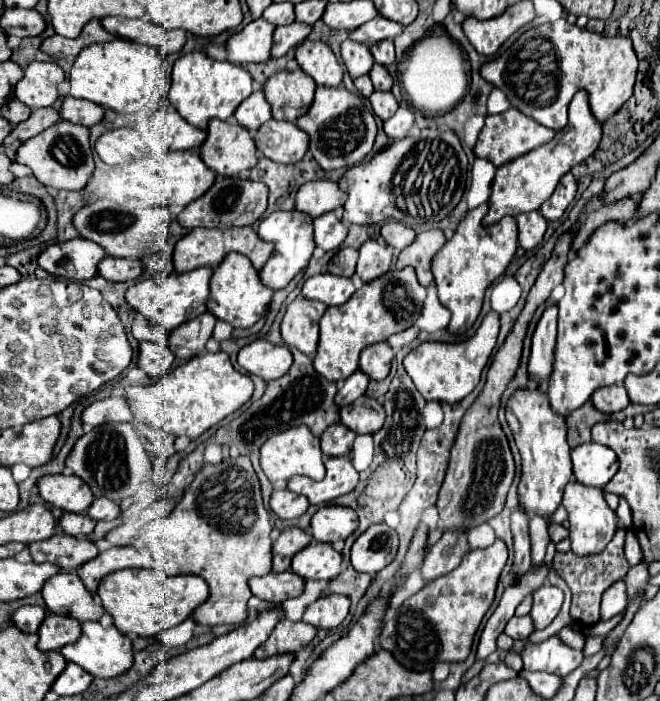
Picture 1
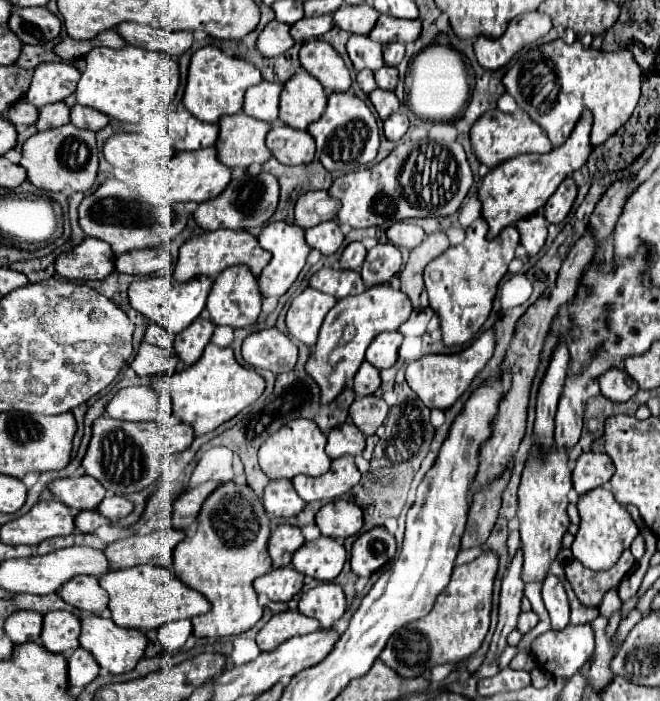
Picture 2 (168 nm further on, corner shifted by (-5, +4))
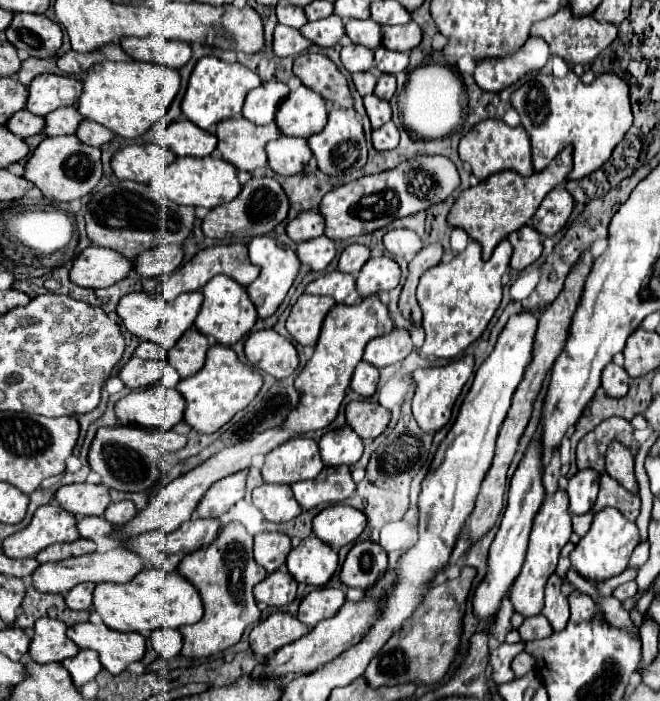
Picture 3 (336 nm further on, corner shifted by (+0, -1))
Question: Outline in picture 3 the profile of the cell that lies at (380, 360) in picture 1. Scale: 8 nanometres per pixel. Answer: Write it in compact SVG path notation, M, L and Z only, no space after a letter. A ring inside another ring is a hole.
M394 328L390 334L370 340L362 360L376 368L386 368L404 360L412 350L414 350L414 344L410 340L410 332Z

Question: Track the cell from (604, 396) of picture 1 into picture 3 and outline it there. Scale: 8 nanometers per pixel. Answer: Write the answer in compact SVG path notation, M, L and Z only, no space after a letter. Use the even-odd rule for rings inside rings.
M608 364L608 368L604 368L602 372L602 388L606 396L610 398L626 396L628 394L628 374L624 372L624 368Z

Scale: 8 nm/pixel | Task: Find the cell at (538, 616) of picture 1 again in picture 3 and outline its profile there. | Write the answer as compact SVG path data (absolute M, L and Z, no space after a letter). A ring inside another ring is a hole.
M552 574L548 578L546 584L546 598L544 598L544 608L542 614L548 618L550 626L554 628L554 632L560 632L566 628L568 618L570 618L570 610L568 610L568 600L562 594L562 578Z

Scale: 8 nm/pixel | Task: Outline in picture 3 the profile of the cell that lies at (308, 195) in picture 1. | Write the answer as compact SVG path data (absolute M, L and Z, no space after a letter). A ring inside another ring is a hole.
M304 210L304 212L300 212L300 216L296 216L294 220L288 222L286 232L294 242L304 242L304 240L316 238L316 236L324 234L324 216L320 216L318 210Z

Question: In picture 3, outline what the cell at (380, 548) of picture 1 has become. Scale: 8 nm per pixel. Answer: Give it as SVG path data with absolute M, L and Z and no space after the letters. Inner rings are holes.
M362 540L348 552L340 570L340 580L350 588L366 590L386 572L386 566L386 550L372 540Z

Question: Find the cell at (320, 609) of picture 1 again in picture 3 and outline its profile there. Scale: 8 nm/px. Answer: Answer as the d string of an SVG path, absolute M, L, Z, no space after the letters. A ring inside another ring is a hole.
M318 588L312 590L298 608L298 620L308 628L314 628L320 620L332 618L342 604L346 602L344 592L340 588Z

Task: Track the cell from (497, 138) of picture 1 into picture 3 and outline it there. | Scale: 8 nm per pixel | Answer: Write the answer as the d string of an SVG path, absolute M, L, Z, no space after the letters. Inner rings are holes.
M482 120L478 122L470 132L466 132L460 138L458 146L460 158L472 166L472 172L478 180L486 180L488 176L502 172L502 170L516 170L522 176L532 176L534 166L532 166L532 146L530 146L530 136L524 132L522 126L508 126L502 120Z

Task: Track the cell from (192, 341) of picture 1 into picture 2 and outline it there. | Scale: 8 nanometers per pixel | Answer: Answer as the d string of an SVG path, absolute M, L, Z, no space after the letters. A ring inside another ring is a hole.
M205 317L195 319L185 331L181 331L175 337L175 353L177 353L177 357L185 365L197 363L199 357L203 355L205 345L209 343L209 339L213 335L213 329L215 329L215 325L209 319L205 319Z

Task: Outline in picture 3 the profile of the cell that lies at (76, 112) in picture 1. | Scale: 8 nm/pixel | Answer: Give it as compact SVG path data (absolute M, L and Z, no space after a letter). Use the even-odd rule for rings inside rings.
M82 120L80 122L80 128L76 130L76 136L84 142L84 144L90 144L90 146L102 146L106 142L112 140L112 132L96 122L90 122L90 120Z

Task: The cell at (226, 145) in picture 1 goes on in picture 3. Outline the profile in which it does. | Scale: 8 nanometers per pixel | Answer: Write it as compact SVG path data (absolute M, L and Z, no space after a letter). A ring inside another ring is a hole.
M228 118L216 124L218 152L232 166L254 172L266 166L264 146L280 136L278 126L272 122L268 126L258 126L246 118Z

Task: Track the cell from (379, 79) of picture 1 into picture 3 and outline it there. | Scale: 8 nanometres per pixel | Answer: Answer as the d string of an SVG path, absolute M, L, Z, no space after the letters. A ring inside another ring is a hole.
M380 74L374 94L382 100L390 100L394 96L394 92L396 92L396 78L392 74Z

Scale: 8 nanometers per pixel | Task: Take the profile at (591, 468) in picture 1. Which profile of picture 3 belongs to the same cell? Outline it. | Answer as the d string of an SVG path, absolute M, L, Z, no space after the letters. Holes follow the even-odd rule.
M578 470L568 480L566 492L570 496L572 514L586 514L588 510L592 510L598 496L598 484L600 484L600 472L592 470Z

